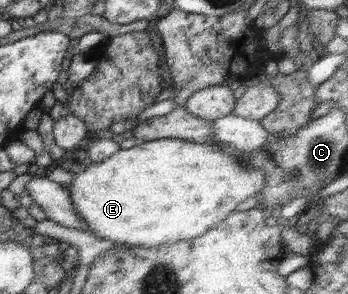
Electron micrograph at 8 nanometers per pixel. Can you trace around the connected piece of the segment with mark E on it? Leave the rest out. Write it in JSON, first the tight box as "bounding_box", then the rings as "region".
{"bounding_box":[66,139,265,248],"region":[[[156,139],[154,141],[145,141],[129,149],[120,148],[118,152],[112,154],[112,157],[104,158],[102,161],[92,162],[86,170],[73,175],[72,182],[66,189],[70,193],[72,204],[76,207],[76,213],[88,225],[88,229],[92,231],[92,235],[96,235],[100,239],[110,239],[114,243],[124,243],[124,245],[128,246],[153,248],[159,245],[194,239],[200,233],[206,233],[208,229],[212,229],[214,225],[224,220],[230,212],[234,212],[238,204],[249,197],[257,196],[257,193],[261,191],[261,187],[264,185],[265,176],[262,169],[254,169],[248,163],[242,163],[236,155],[230,155],[230,153],[222,151],[218,145],[214,145],[213,143],[192,143],[192,141],[182,139]]]}

